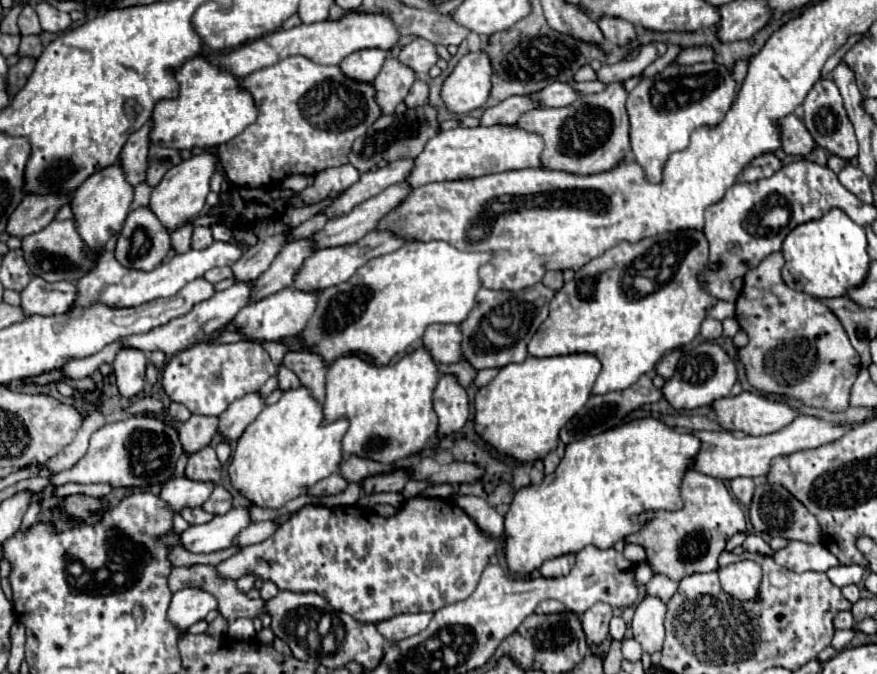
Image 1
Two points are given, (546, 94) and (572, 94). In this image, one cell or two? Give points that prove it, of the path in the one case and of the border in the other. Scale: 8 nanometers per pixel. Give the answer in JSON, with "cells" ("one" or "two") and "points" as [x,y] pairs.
{"cells":"one","points":[[548,96]]}

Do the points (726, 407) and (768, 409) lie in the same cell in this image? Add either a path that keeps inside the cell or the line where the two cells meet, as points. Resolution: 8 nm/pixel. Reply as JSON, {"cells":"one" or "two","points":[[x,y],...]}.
{"cells":"one","points":[[747,399]]}

